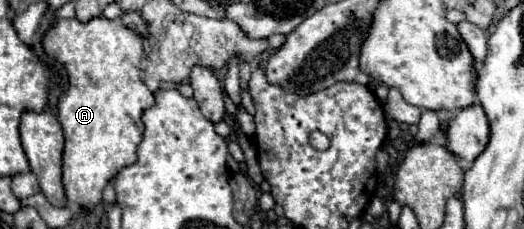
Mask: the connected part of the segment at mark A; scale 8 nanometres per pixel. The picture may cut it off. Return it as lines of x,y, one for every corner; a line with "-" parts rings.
106,17
88,23
58,19
42,39
44,51
54,57
68,73
68,91
60,97
58,119
66,135
64,147
64,189
68,201
92,209
106,183
122,167
136,161
136,147
142,139
142,111
154,105
152,91
142,81
140,63
144,59
142,35

